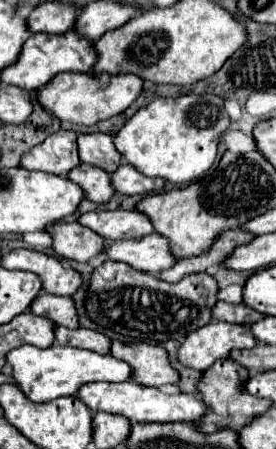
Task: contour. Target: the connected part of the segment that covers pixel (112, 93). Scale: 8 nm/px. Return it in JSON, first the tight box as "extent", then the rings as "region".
{"extent":[38,73,142,125],"region":[[[60,73],[38,91],[38,103],[50,111],[56,119],[74,125],[96,125],[102,119],[110,119],[122,113],[142,91],[142,79],[134,75],[90,75],[90,73]]]}

